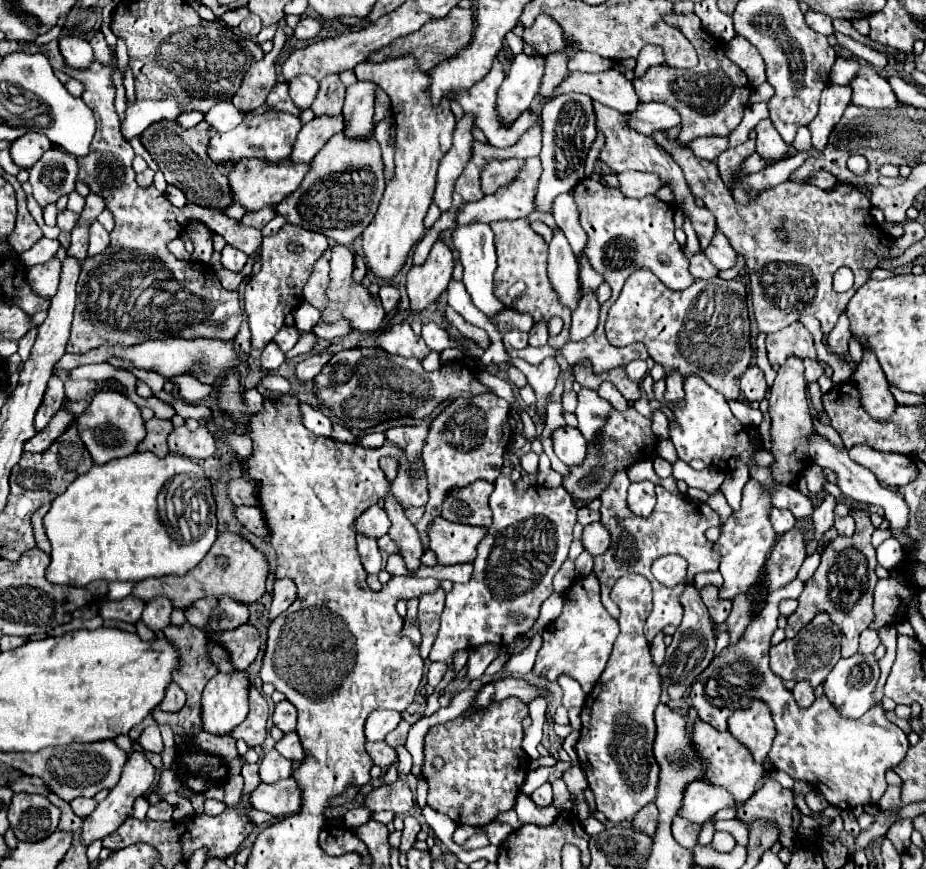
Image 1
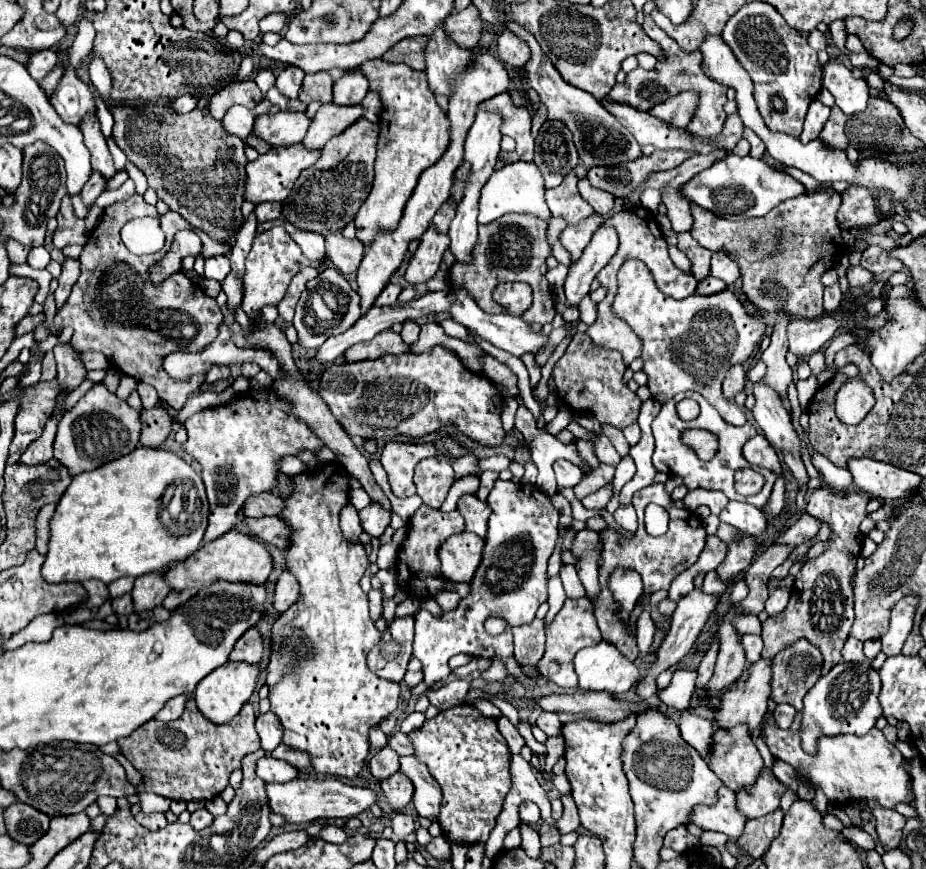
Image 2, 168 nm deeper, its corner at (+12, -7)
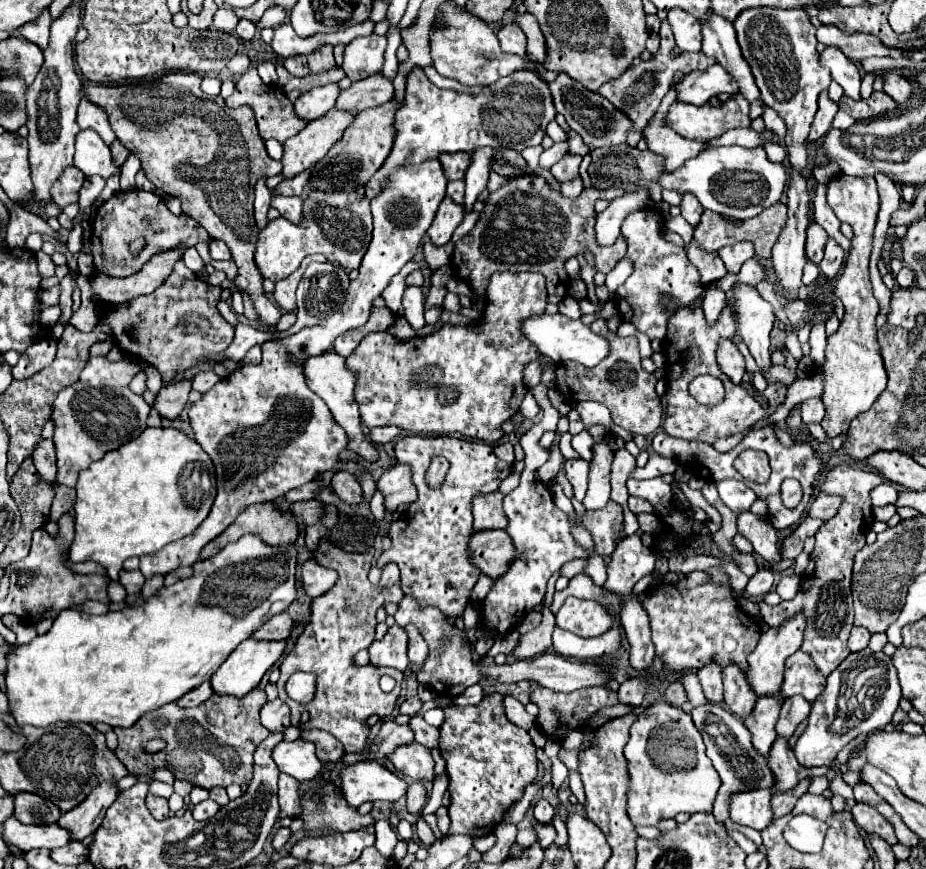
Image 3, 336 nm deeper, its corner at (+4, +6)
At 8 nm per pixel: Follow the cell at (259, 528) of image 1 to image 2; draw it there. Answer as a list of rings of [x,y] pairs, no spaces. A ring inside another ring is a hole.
[[[260,517],[260,519],[246,519],[246,527],[248,531],[258,537],[264,543],[272,543],[278,549],[286,551],[288,543],[290,543],[290,533],[292,529],[284,523],[284,519],[280,517]]]

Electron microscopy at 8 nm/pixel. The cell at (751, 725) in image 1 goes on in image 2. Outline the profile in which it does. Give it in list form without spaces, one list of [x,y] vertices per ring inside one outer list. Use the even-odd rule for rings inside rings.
[[[762,657],[760,661],[746,665],[736,687],[722,695],[722,709],[716,713],[718,727],[728,729],[746,723],[754,731],[762,723],[770,699],[770,663],[772,659]]]

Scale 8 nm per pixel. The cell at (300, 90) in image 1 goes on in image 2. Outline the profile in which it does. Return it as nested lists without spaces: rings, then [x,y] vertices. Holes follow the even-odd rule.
[[[286,67],[278,77],[276,77],[276,87],[282,95],[296,99],[298,91],[302,87],[302,79],[304,79],[304,71],[296,69],[296,67]]]

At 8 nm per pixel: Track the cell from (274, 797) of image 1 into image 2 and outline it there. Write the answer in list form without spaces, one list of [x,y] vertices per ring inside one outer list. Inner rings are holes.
[[[294,779],[290,783],[266,785],[270,807],[280,813],[288,823],[310,823],[314,819],[352,819],[370,805],[378,803],[378,793],[366,787],[352,787],[338,779]]]

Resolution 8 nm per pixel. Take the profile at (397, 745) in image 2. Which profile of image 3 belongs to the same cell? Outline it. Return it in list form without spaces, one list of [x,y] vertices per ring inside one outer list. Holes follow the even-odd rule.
[[[416,714],[412,720],[410,720],[410,728],[414,732],[414,738],[418,744],[426,746],[426,748],[438,748],[438,728],[430,726],[424,722],[422,714]]]

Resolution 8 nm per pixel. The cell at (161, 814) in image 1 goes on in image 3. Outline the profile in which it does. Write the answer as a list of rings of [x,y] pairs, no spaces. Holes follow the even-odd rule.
[[[148,794],[148,796],[146,796],[146,808],[150,810],[150,814],[152,814],[156,820],[164,820],[164,818],[170,816],[170,808],[168,808],[168,800],[166,800],[166,798]]]

